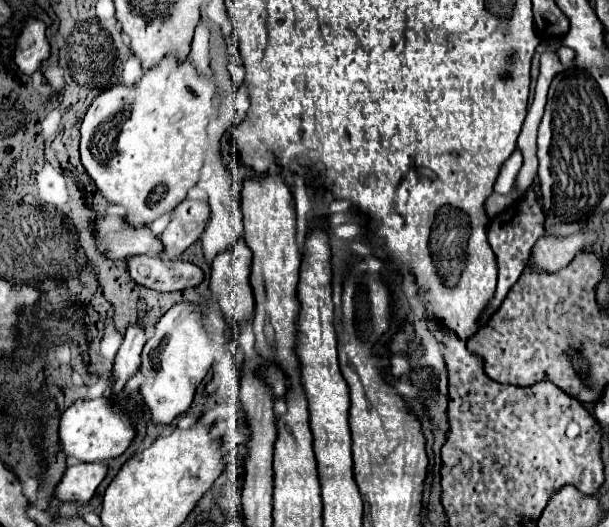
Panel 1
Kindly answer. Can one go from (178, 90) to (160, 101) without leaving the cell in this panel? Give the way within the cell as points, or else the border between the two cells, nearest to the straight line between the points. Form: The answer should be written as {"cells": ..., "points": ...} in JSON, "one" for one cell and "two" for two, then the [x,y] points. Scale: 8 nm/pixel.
{"cells":"one","points":[[159,106]]}

